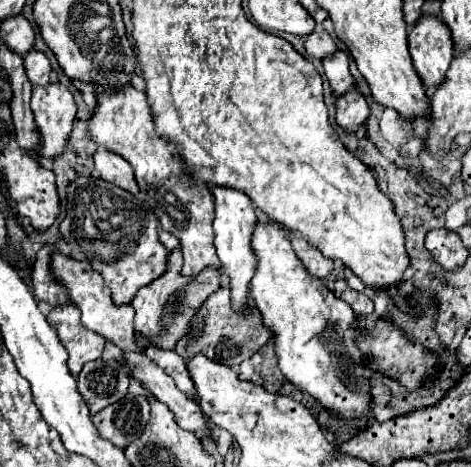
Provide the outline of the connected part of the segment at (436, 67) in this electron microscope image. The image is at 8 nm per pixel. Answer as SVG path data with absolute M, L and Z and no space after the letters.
M419 17L417 25L409 31L409 53L427 95L433 95L445 81L445 73L453 61L451 33L439 17Z

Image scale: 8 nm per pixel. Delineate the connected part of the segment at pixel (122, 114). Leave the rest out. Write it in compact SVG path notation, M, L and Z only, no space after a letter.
M133 85L113 89L109 93L103 87L95 87L97 107L87 121L91 141L121 155L135 171L141 193L151 203L161 227L173 233L181 241L183 251L183 275L197 275L205 267L221 269L221 263L213 245L213 217L215 217L215 197L207 185L195 183L181 167L177 159L175 145L165 143L157 137L153 129L153 117L143 91Z

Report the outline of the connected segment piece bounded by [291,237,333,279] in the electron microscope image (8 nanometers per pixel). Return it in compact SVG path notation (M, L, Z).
M297 237L291 239L291 245L293 245L297 257L301 259L301 263L305 265L307 273L311 273L311 275L315 275L319 279L323 279L323 277L329 275L329 271L333 269L333 261L327 259L327 257L323 257L323 253L319 253L319 249L311 247L307 241L297 239Z

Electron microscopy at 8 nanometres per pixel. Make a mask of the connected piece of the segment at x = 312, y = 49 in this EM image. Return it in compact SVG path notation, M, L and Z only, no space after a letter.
M317 27L305 41L305 49L311 57L317 57L317 59L323 59L331 53L337 51L335 47L335 41L331 39L331 35L323 29L323 27Z

